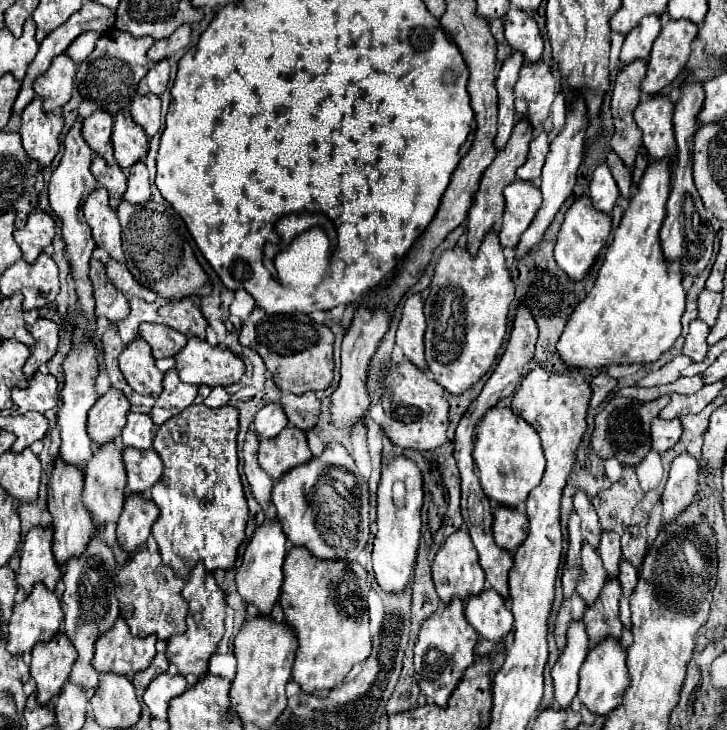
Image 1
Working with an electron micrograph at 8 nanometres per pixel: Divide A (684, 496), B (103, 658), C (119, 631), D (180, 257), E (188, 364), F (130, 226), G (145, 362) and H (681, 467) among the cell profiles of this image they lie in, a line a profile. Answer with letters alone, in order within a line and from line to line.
A H
B C
D F
E
G

